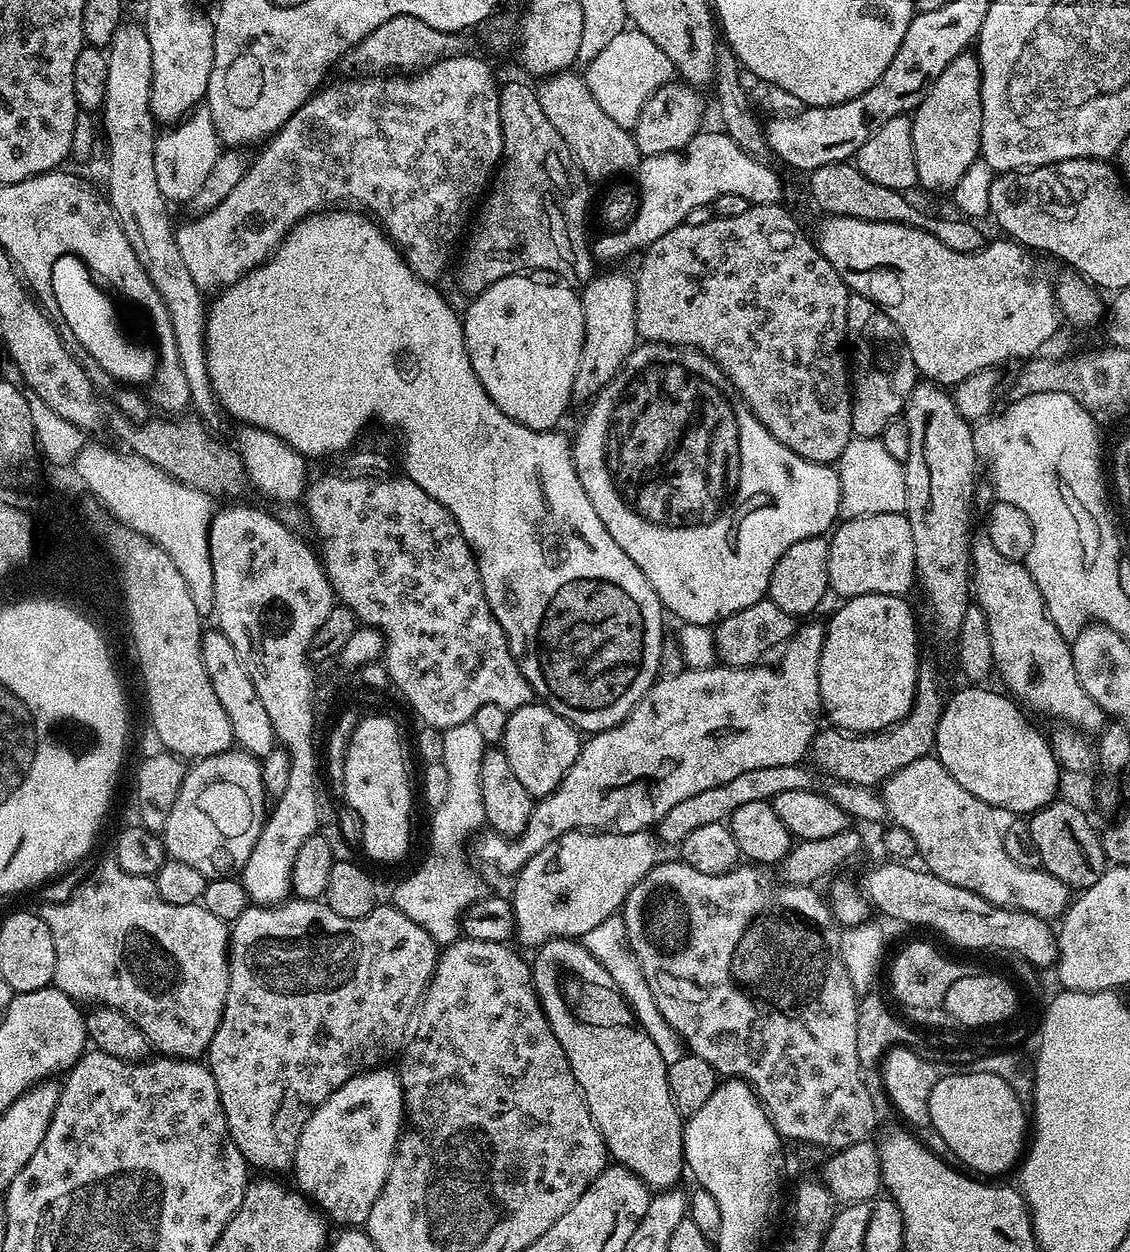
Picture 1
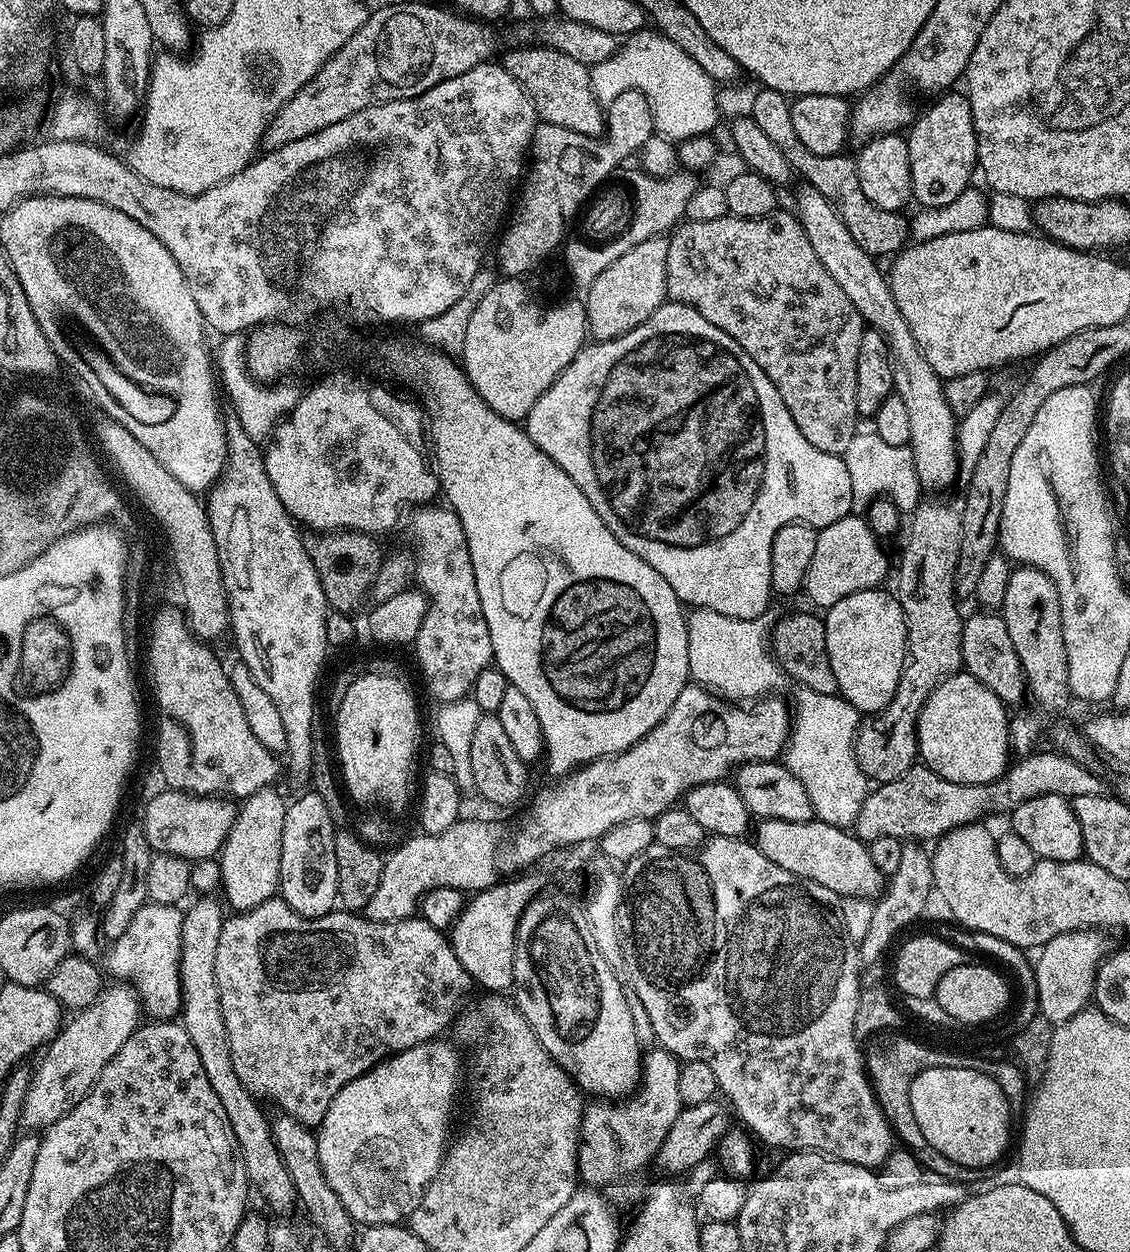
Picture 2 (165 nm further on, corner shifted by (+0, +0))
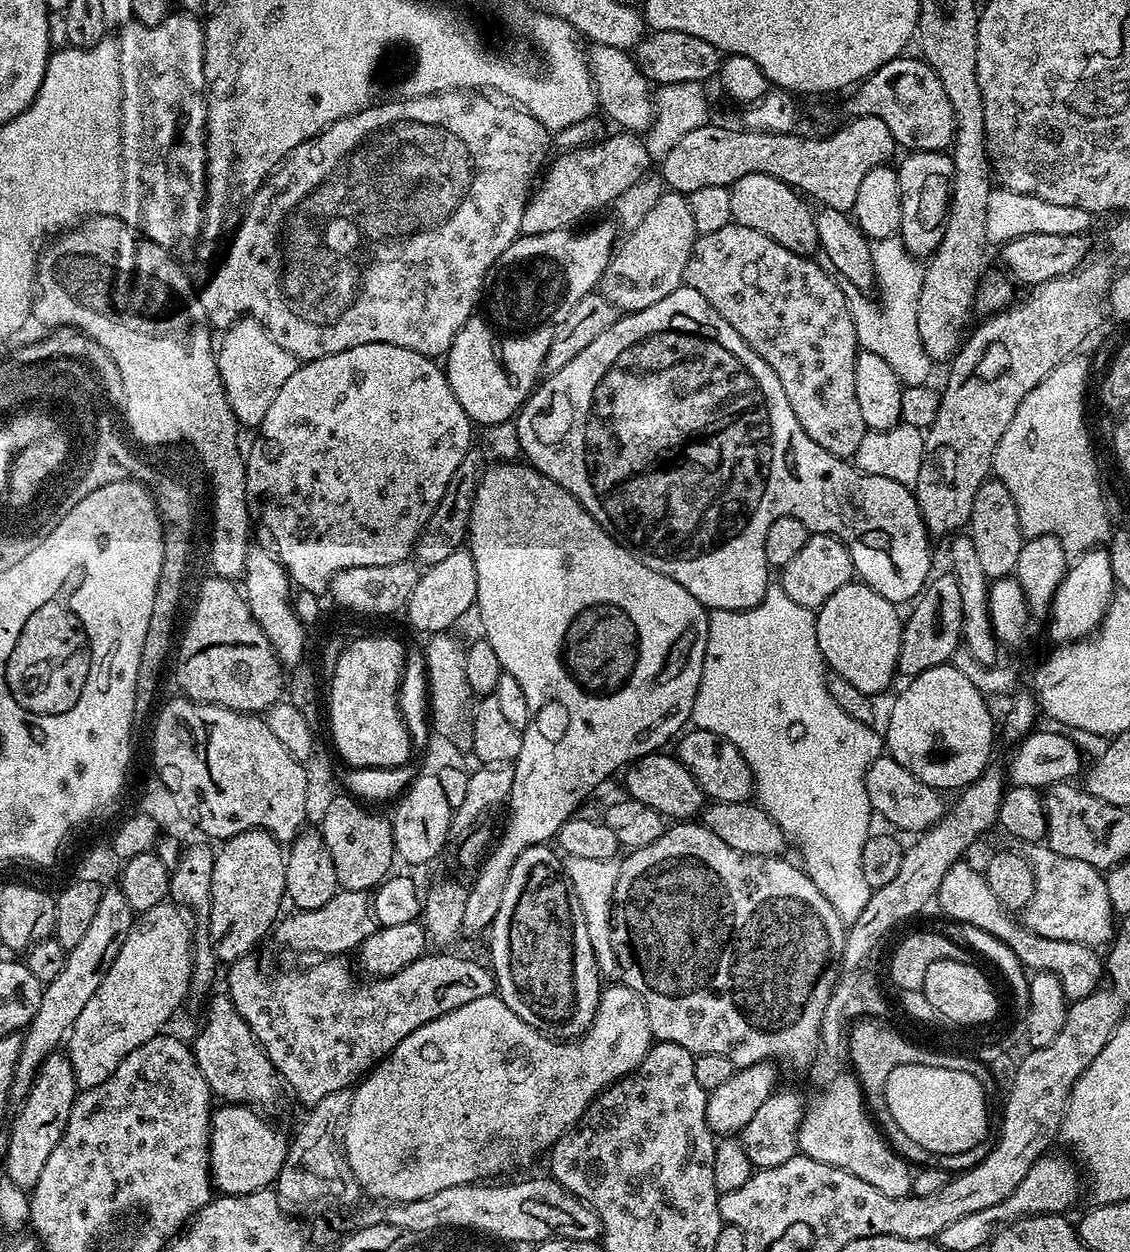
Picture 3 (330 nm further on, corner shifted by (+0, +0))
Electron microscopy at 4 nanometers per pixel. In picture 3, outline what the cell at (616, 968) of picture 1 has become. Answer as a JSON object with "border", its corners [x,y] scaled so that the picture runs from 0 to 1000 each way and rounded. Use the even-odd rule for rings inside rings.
{"border":[[[504,684],[498,688],[497,692],[503,705],[506,707],[508,714],[512,717],[512,724],[515,724],[515,733],[519,733],[519,743],[522,746],[522,756],[526,759],[526,765],[531,779],[538,784],[548,784],[550,782],[549,770],[542,758],[542,718],[543,711],[547,708],[549,687]]]}

